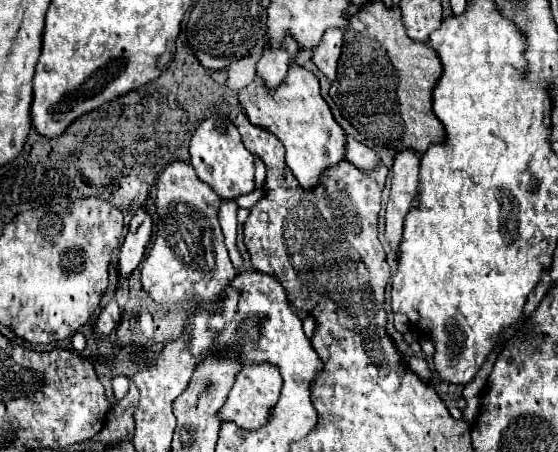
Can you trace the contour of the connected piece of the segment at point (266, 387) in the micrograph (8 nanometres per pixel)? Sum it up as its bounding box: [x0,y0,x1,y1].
[218,364,282,430]

